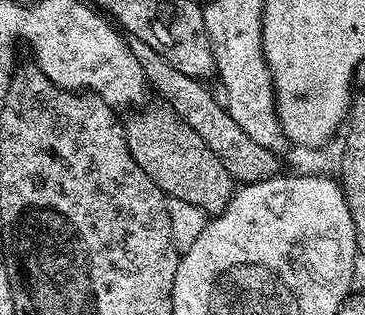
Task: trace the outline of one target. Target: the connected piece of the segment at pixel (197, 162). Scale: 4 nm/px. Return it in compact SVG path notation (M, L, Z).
M146 105L144 108L130 113L133 115L129 119L124 119L127 148L131 152L135 164L139 164L139 168L143 168L143 172L147 172L147 176L151 176L153 183L170 199L195 204L195 208L199 208L206 216L223 213L233 198L235 189L231 172L227 172L227 168L223 168L219 156L215 156L215 152L211 152L211 148L207 148L206 142L199 137L199 132L195 132L195 128L191 128L191 124L183 124L183 120L179 120L179 116L170 106L156 105Z

